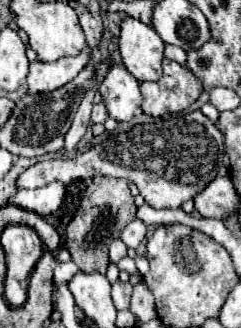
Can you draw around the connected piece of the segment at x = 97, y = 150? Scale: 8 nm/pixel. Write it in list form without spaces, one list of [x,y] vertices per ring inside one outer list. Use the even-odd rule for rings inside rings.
[[[193,111],[193,113],[177,113],[177,115],[169,115],[163,119],[157,119],[153,123],[143,123],[143,125],[133,125],[129,131],[123,133],[109,133],[109,137],[99,143],[89,147],[85,153],[77,153],[75,157],[57,157],[57,159],[47,159],[47,161],[39,161],[35,165],[31,165],[29,169],[25,169],[19,177],[17,177],[17,187],[21,189],[37,189],[37,187],[45,187],[47,183],[59,181],[63,185],[75,181],[75,179],[85,179],[85,177],[95,177],[95,175],[105,175],[105,177],[123,177],[131,183],[135,183],[141,191],[141,195],[145,197],[145,201],[155,207],[155,209],[177,209],[181,207],[183,201],[193,199],[195,193],[199,193],[199,189],[205,189],[215,177],[217,177],[217,169],[223,161],[223,153],[225,153],[225,137],[223,133],[215,127],[215,123],[205,117],[201,111]]]

